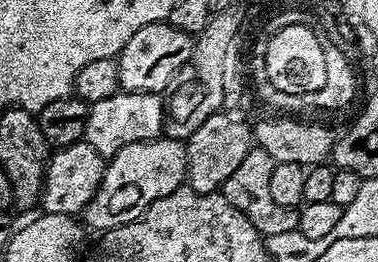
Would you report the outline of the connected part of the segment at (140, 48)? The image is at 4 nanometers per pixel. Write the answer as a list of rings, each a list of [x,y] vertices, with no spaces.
[[[167,22],[135,30],[120,56],[116,57],[120,91],[164,93],[172,85],[177,71],[191,58],[194,43],[194,37],[183,30],[175,30],[175,26]]]

